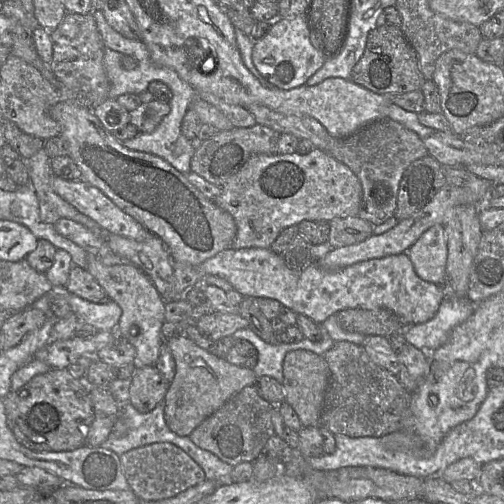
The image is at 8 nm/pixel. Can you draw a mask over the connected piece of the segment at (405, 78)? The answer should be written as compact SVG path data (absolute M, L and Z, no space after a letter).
M385 23L368 33L364 53L351 72L350 79L379 95L420 90L426 81L419 67L416 50L397 25Z

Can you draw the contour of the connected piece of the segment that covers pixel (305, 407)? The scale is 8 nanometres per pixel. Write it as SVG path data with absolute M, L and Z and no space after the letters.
M308 350L288 352L283 360L283 387L285 403L296 412L302 427L319 426L330 370L323 356Z

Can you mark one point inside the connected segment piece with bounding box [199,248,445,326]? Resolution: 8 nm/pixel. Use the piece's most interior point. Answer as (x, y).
(391, 282)

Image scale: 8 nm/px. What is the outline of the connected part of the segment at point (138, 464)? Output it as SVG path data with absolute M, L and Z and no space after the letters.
M168 442L133 449L123 454L120 461L130 489L141 501L174 497L206 479L202 468L186 452Z

